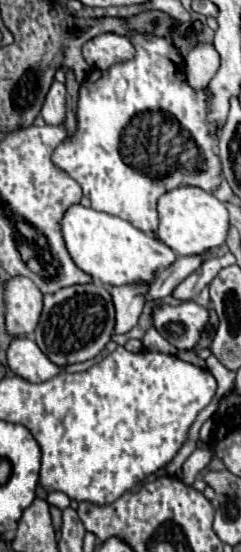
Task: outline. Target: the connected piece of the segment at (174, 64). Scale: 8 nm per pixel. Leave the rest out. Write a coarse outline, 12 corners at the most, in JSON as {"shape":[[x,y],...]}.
{"shape":[[170,40],[94,68],[52,162],[94,210],[158,230],[216,192],[212,92]]}

